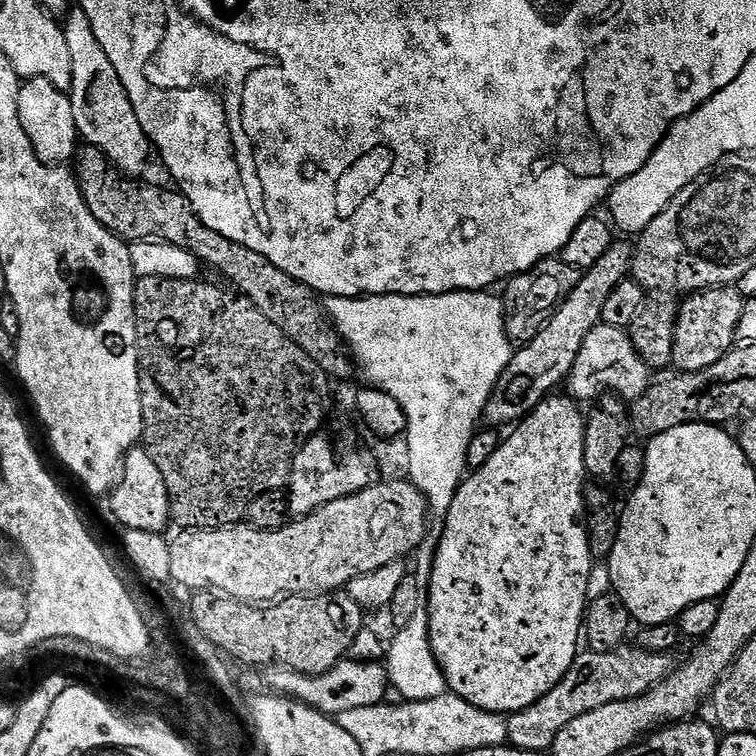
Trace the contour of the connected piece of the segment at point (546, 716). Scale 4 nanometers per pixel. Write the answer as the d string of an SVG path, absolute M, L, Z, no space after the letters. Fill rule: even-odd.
M621 646L615 652L581 651L571 670L565 674L562 682L558 682L558 686L554 686L554 690L550 690L550 694L534 702L534 706L507 717L508 744L513 748L522 748L528 754L547 753L558 730L574 722L574 718L582 718L582 714L590 714L590 710L598 710L598 706L606 706L610 702L638 698L672 673L674 661L671 655L648 652L639 646L628 647Z

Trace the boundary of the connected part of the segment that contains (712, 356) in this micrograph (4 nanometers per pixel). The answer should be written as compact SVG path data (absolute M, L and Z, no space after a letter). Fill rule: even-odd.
M721 286L693 292L685 300L688 301L680 308L672 340L670 336L670 364L677 372L706 370L733 351L745 297L735 287Z

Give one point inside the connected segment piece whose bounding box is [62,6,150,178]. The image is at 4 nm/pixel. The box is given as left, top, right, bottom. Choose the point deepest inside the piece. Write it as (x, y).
(104, 116)

